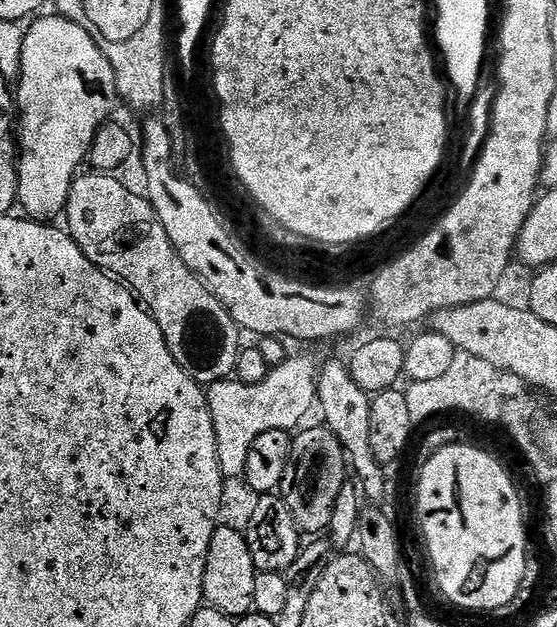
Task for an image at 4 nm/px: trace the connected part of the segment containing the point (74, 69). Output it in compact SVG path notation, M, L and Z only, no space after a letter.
M54 16L55 18L39 18L26 27L23 35L23 47L21 48L21 68L17 79L17 142L21 149L17 154L17 165L19 167L19 201L18 205L23 206L22 213L32 220L55 220L55 217L62 215L67 208L67 194L71 190L71 184L75 181L80 173L81 167L84 165L85 159L88 157L94 137L104 123L112 117L111 114L115 110L115 102L120 101L119 89L115 86L115 73L113 72L113 64L109 64L109 60L105 60L105 52L101 52L101 48L93 40L93 36L89 36L89 32L85 32L85 28L81 28L81 24L70 22L62 16Z

